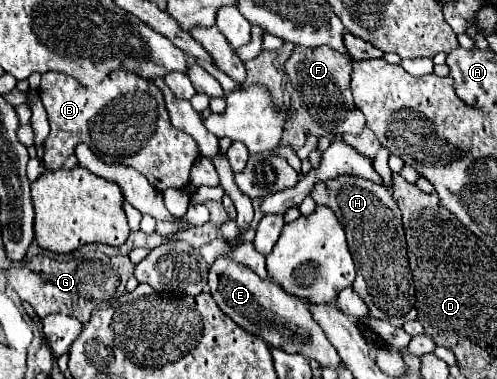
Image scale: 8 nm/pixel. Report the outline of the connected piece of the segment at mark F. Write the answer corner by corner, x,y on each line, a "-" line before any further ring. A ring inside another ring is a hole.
295,47
285,63
285,71
295,91
299,93
301,105
325,131
329,131
331,135
345,135
345,133
359,135
363,131
365,117
353,103
353,95
349,89
351,63
347,57
329,47
317,47
317,49

